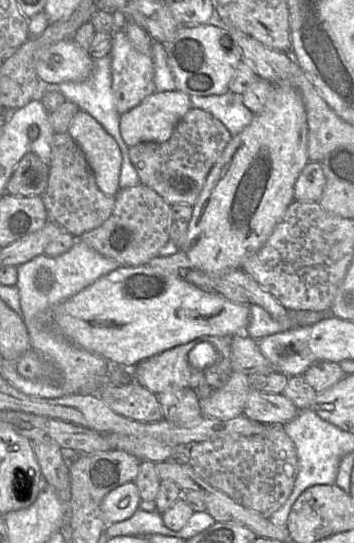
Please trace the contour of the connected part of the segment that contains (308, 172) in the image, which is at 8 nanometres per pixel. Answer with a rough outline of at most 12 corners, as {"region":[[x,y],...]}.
{"region":[[309,161],[294,186],[294,199],[320,200],[326,184],[318,161]]}

